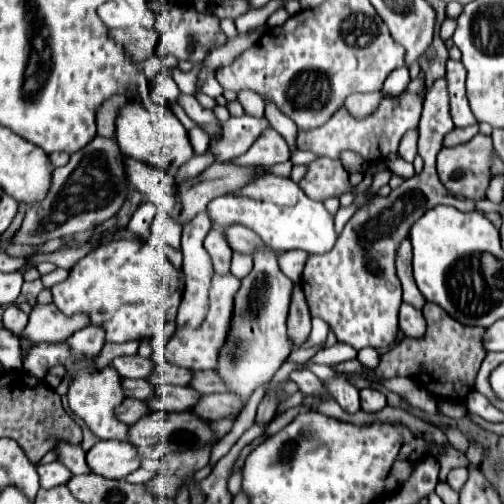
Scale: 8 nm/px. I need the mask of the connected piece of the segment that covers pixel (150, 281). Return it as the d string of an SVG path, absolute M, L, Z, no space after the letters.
M116 240L102 244L88 256L84 256L68 274L68 278L52 286L54 304L66 316L86 314L92 326L100 326L106 332L106 342L128 342L152 338L156 330L162 330L166 322L176 318L176 308L182 302L184 292L184 270L176 268L162 250L150 248L138 240Z

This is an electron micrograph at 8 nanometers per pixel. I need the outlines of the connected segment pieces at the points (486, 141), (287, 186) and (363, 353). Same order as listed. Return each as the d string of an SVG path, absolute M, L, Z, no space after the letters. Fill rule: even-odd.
M476 134L472 140L458 144L454 148L442 148L438 154L438 176L440 182L446 186L448 192L452 192L458 198L470 198L470 200L484 200L488 184L492 180L490 166L492 166L492 138L484 134Z
M264 174L256 182L244 188L238 194L224 194L214 198L206 212L212 220L212 226L228 228L232 224L242 224L252 228L272 250L306 250L310 254L324 254L336 244L334 216L324 208L322 202L308 198L296 182L276 174Z
M364 348L364 350L358 350L358 360L368 366L368 368L376 368L378 364L378 354L374 348Z

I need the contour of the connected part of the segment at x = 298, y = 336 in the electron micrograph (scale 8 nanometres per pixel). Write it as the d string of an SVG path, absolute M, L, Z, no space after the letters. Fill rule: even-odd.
M296 284L296 292L292 294L292 306L290 306L290 314L288 314L288 336L292 338L292 344L296 348L300 348L308 336L310 336L310 310L304 298L302 288Z

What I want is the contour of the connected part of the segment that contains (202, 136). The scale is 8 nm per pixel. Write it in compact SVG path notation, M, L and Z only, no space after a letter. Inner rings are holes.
M194 128L194 130L188 132L188 136L190 136L190 144L194 148L194 154L204 154L208 144L210 144L208 132L204 132L202 128Z

